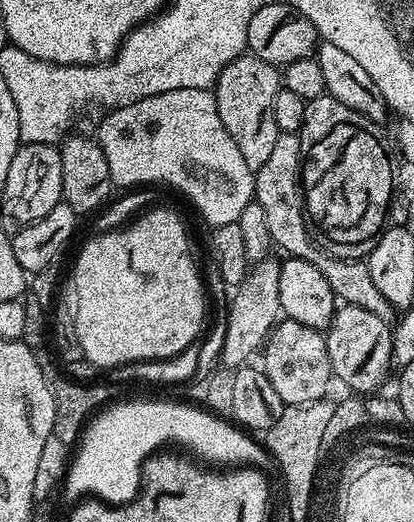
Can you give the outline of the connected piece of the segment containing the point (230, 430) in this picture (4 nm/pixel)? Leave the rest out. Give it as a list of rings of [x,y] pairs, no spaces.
[[[128,400],[126,402],[115,401],[90,419],[83,429],[82,437],[79,439],[77,448],[67,466],[66,475],[63,478],[62,493],[69,504],[77,503],[85,498],[97,498],[107,505],[122,505],[141,490],[143,464],[151,454],[163,449],[166,444],[178,444],[184,446],[191,455],[208,464],[216,466],[227,466],[266,470],[272,464],[270,452],[245,429],[238,427],[229,419],[206,409],[205,407],[192,406],[184,402],[174,400]]]

